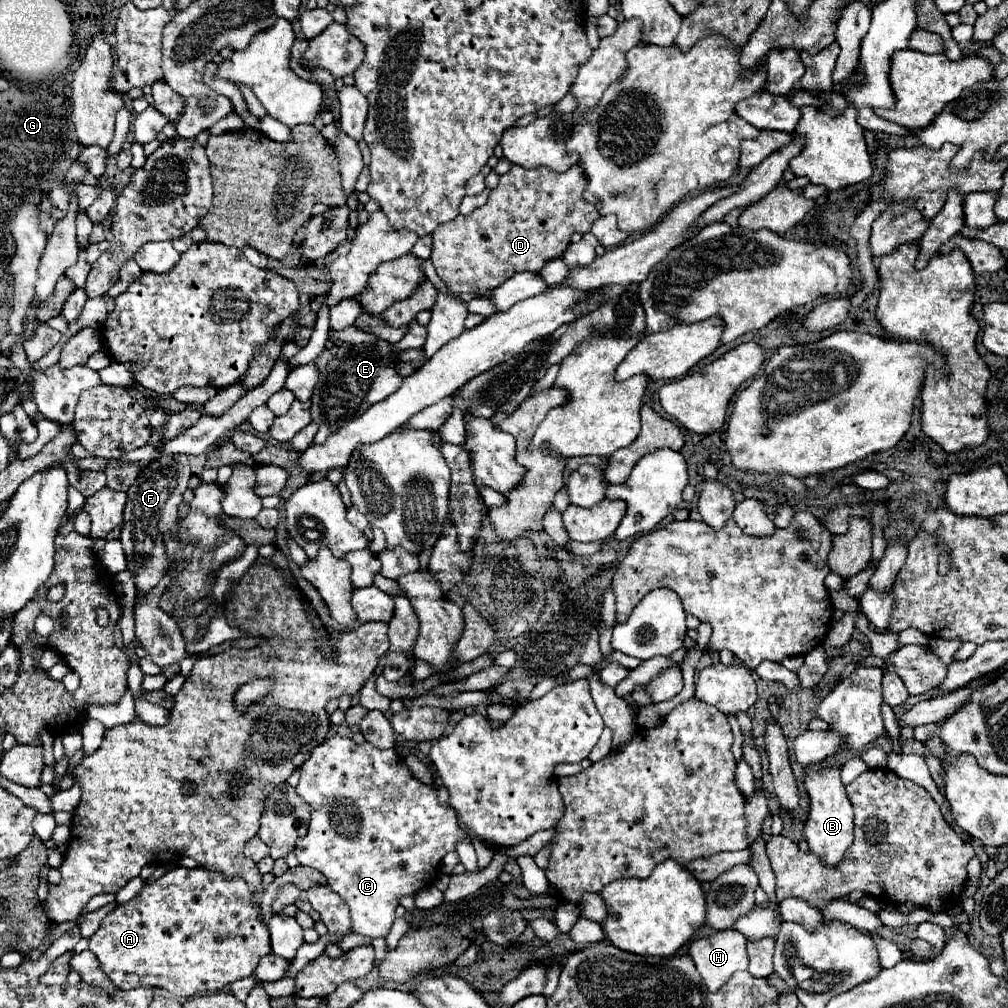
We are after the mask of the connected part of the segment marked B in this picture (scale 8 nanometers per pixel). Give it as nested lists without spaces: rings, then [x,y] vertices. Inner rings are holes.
[[[839,769],[811,771],[805,775],[805,787],[811,797],[811,813],[805,823],[805,839],[811,851],[829,867],[837,865],[853,845],[853,805],[839,779]]]

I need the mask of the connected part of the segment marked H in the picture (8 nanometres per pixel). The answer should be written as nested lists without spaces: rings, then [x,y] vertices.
[[[731,929],[719,931],[713,937],[699,939],[689,945],[689,955],[709,991],[721,989],[735,971],[747,969],[749,959],[745,945],[747,939]]]

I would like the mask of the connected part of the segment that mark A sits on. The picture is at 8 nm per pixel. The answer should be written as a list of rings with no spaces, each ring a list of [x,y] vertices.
[[[175,867],[173,871],[165,873],[161,879],[157,879],[155,883],[145,883],[143,891],[133,897],[129,903],[125,905],[117,905],[115,911],[111,911],[99,925],[97,933],[89,939],[89,951],[93,951],[103,967],[103,971],[107,973],[107,977],[123,991],[127,989],[135,989],[135,987],[157,987],[163,989],[175,997],[195,997],[195,995],[205,995],[205,991],[219,991],[225,985],[237,981],[237,979],[245,979],[249,975],[253,975],[257,963],[271,953],[269,947],[269,929],[261,917],[261,907],[253,901],[253,891],[249,889],[247,881],[239,875],[233,877],[221,877],[217,871],[209,871],[205,867],[195,867],[195,869],[185,869],[185,867]]]

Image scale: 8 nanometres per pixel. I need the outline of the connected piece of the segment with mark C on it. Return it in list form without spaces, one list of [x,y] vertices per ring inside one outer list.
[[[329,737],[325,739],[321,745],[317,745],[309,759],[299,767],[301,771],[301,779],[299,779],[299,785],[297,785],[297,793],[303,797],[303,801],[309,803],[311,807],[311,821],[309,821],[309,833],[305,837],[301,837],[297,841],[297,847],[295,847],[295,855],[299,859],[299,865],[305,865],[305,867],[313,867],[317,871],[321,871],[325,877],[327,877],[327,883],[329,887],[339,893],[345,903],[349,905],[351,909],[351,929],[349,933],[355,933],[355,935],[363,935],[363,937],[369,937],[369,939],[377,939],[377,937],[387,937],[393,921],[395,921],[395,909],[397,909],[397,903],[401,897],[405,895],[415,895],[419,889],[425,889],[429,885],[435,883],[435,879],[439,877],[439,867],[441,867],[441,859],[445,853],[449,851],[455,851],[455,845],[459,841],[471,841],[471,837],[459,827],[457,823],[457,813],[453,811],[453,807],[449,805],[443,805],[437,801],[437,789],[431,787],[431,785],[425,785],[421,783],[419,779],[415,779],[411,775],[411,771],[407,769],[405,765],[405,759],[399,757],[399,753],[395,749],[377,749],[373,747],[371,743],[363,743],[363,745],[357,745],[355,741],[351,739],[345,739],[345,737]]]

